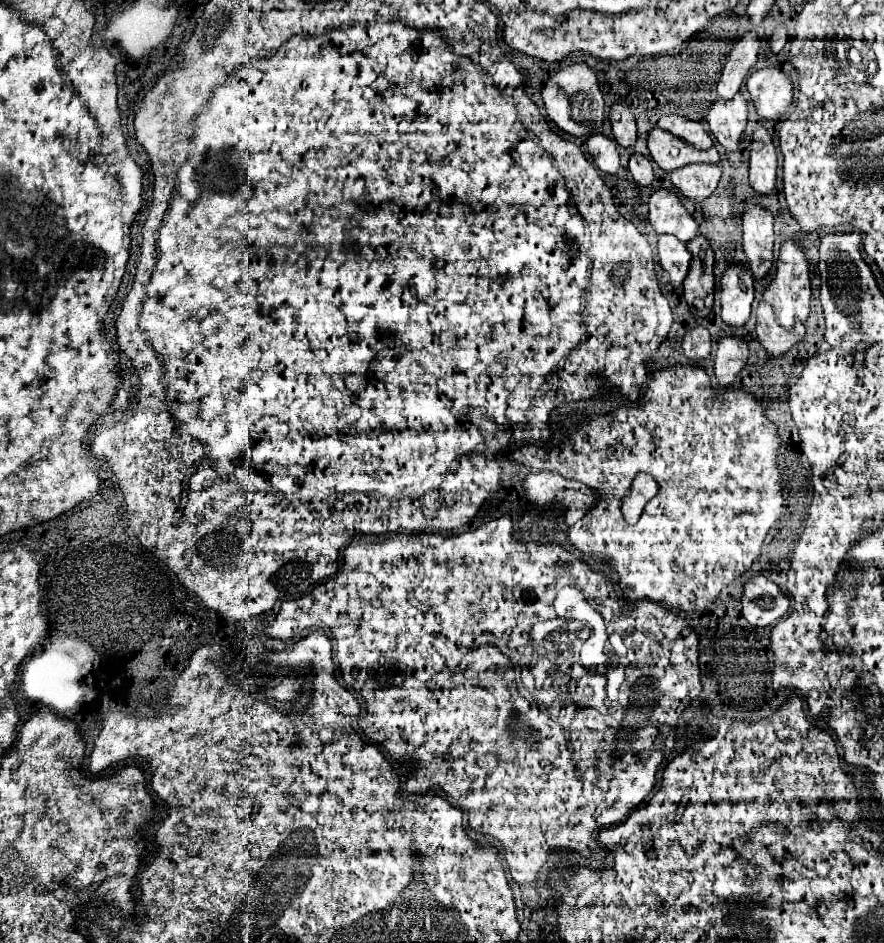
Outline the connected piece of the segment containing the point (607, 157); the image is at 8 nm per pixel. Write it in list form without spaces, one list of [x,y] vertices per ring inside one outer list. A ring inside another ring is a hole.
[[[595,134],[593,138],[587,140],[587,152],[591,156],[591,162],[605,174],[617,174],[619,172],[619,154],[617,154],[617,144],[603,136]]]

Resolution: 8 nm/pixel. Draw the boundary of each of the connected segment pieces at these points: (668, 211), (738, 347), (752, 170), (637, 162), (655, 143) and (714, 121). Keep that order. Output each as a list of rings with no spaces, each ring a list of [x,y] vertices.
[[[657,190],[651,196],[649,222],[655,234],[673,234],[683,244],[697,236],[697,224],[693,216],[685,210],[681,200],[667,190]]]
[[[723,338],[715,354],[715,378],[719,388],[729,388],[747,364],[749,348],[741,338]]]
[[[755,130],[749,148],[749,184],[757,196],[773,196],[777,180],[777,150],[767,130]]]
[[[631,156],[629,160],[629,172],[633,176],[633,180],[639,184],[639,186],[651,186],[655,176],[653,176],[653,168],[651,168],[651,162],[645,158],[645,156]]]
[[[655,128],[649,132],[647,136],[647,146],[651,152],[651,158],[657,162],[657,166],[665,172],[673,172],[681,166],[687,164],[701,164],[701,162],[709,162],[709,164],[719,164],[719,152],[715,148],[711,150],[693,150],[693,146],[685,146],[685,142],[681,142],[679,138],[673,138],[671,134],[665,134],[663,130]]]
[[[737,94],[737,98],[731,102],[713,102],[705,120],[709,124],[711,136],[727,152],[735,152],[739,150],[739,142],[747,126],[747,116],[749,104],[741,94]]]

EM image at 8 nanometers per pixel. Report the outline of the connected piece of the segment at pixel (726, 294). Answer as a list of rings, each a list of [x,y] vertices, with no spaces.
[[[733,264],[721,278],[721,320],[729,326],[745,326],[753,304],[753,276],[745,266]]]

